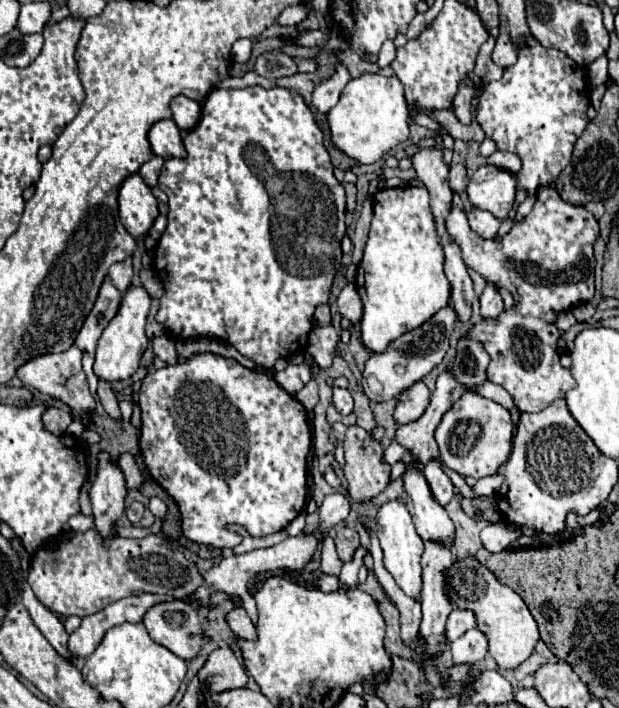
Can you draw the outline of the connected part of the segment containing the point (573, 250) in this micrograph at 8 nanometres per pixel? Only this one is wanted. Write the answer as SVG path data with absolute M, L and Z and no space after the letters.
M547 187L537 195L531 213L523 221L517 221L503 237L479 237L469 227L467 215L457 207L449 213L447 229L461 245L467 267L475 269L487 281L505 287L513 299L517 299L513 307L503 311L497 319L483 319L469 331L491 355L487 369L489 381L505 387L523 413L537 413L555 399L565 397L577 383L571 371L559 363L557 339L561 333L555 319L561 311L569 311L579 301L593 299L593 243L599 237L599 223L593 213L581 205L577 207L563 201L553 187Z

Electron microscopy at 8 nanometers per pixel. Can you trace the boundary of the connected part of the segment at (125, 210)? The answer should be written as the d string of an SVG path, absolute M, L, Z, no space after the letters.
M137 173L129 175L129 179L125 179L125 183L121 185L119 215L123 227L133 237L145 237L159 217L157 199Z

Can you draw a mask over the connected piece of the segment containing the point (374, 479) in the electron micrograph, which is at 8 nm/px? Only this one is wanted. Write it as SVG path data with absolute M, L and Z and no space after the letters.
M359 425L347 427L343 447L351 499L357 503L371 501L389 485L391 477L391 465L383 463L383 447L369 439L369 433Z

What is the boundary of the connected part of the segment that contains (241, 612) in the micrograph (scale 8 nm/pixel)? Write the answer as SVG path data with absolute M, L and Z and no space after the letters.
M235 607L233 611L227 613L227 625L231 627L231 631L235 631L243 639L257 639L253 621L249 619L249 615L243 607Z

